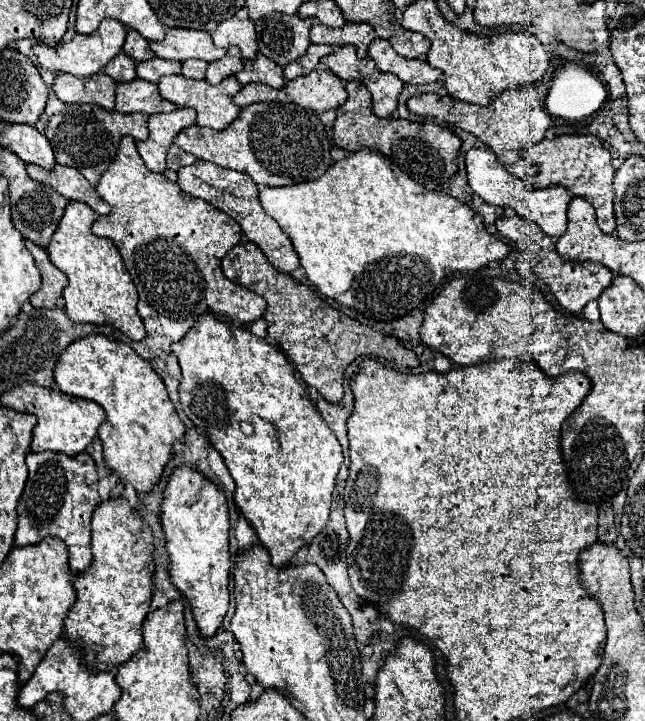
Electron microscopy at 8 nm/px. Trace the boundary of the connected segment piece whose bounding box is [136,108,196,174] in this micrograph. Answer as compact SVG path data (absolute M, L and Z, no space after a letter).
M178 108L170 114L152 114L148 120L148 140L136 142L146 168L162 174L166 170L166 152L176 134L192 124L196 124L196 112L192 108Z

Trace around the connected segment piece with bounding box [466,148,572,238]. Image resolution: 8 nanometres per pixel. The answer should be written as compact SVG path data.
M472 148L466 154L466 170L468 170L468 184L470 188L488 204L500 206L500 208L512 208L516 214L522 218L534 220L544 234L552 238L560 238L566 228L568 228L568 204L570 204L570 194L562 186L550 186L544 190L534 188L530 182L524 182L510 174L502 164L498 164L496 156L488 148Z

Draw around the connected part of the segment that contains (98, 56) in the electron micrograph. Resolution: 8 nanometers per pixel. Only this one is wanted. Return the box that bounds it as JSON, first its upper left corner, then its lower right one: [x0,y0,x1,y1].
[32,20,126,78]

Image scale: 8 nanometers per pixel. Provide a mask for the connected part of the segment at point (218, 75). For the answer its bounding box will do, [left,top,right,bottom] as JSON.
[206,46,244,84]

